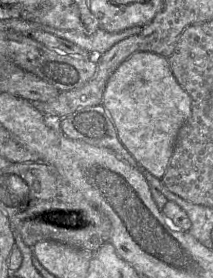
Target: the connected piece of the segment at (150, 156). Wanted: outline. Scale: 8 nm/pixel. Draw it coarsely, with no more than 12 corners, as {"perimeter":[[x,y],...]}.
{"perimeter":[[135,52],[101,105],[161,179],[191,97],[167,58]]}

